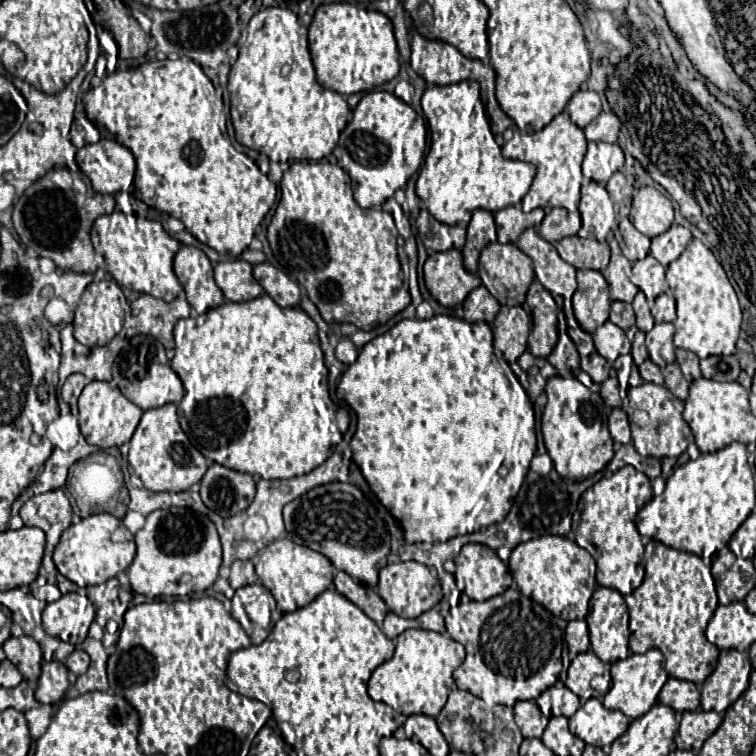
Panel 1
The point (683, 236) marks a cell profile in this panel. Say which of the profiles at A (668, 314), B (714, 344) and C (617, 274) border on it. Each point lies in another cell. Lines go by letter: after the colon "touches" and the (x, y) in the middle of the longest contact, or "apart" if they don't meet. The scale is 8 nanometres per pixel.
A: apart
B: touches (681, 252)
C: apart

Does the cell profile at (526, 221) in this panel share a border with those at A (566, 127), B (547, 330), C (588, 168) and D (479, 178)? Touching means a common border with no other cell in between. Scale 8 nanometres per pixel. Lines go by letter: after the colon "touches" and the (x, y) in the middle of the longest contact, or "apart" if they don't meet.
A: touches (531, 210)
B: apart
C: apart
D: touches (506, 207)

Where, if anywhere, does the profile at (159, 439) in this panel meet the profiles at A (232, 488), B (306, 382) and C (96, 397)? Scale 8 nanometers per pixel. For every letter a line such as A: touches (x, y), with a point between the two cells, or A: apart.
A: touches (203, 475)
B: touches (198, 449)
C: touches (136, 427)

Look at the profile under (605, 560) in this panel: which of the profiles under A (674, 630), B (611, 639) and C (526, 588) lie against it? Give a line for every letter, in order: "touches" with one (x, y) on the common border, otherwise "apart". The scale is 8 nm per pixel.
A: touches (641, 582)
B: touches (612, 588)
C: touches (591, 557)

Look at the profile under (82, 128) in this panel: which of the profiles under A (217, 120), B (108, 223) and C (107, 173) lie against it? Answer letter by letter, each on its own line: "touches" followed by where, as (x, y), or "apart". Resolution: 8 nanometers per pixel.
A: touches (91, 120)
B: apart
C: touches (90, 143)

